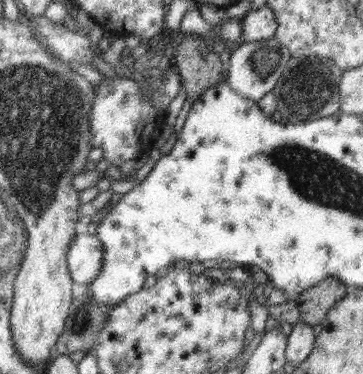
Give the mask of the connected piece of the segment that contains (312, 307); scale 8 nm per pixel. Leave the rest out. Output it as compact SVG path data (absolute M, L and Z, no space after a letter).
M338 279L326 280L308 287L296 298L299 308L299 320L310 326L319 324L324 320L326 313L334 303L347 293L347 286Z

